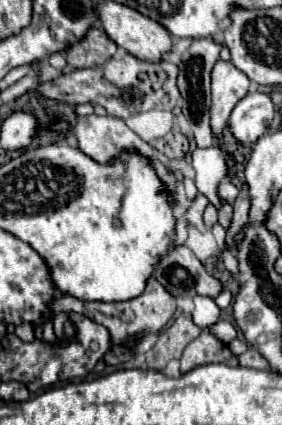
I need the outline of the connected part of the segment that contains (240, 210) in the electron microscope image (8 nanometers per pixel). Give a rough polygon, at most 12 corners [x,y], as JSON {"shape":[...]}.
{"shape":[[245,184],[233,202],[233,218],[225,234],[227,250],[233,248],[249,214]]}

